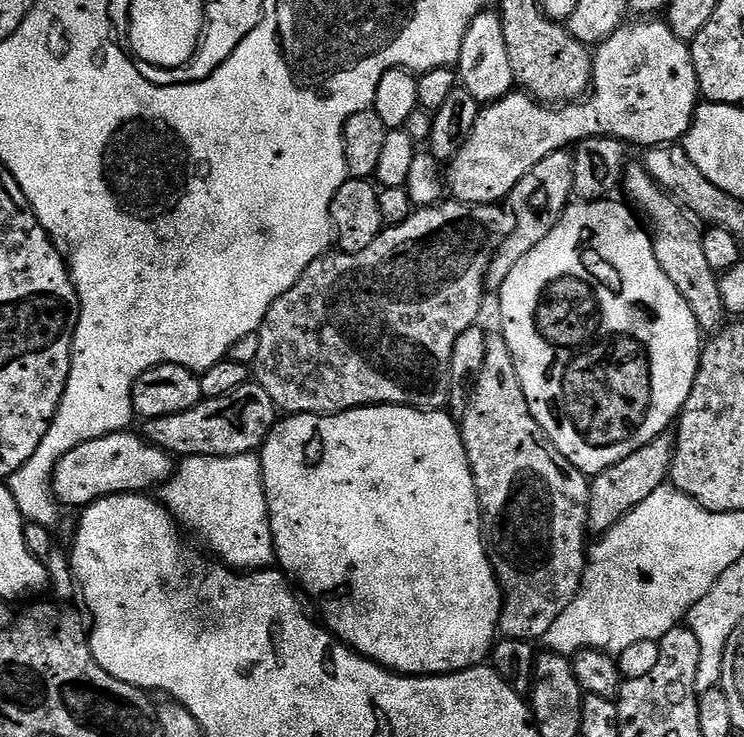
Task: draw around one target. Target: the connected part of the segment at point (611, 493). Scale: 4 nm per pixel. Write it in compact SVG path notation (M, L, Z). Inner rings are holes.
M665 434L654 442L642 446L642 450L634 450L630 458L622 458L622 462L591 477L588 490L589 533L607 534L618 521L626 518L626 514L630 514L630 510L646 502L646 498L650 498L654 490L665 487L672 470L672 454L675 450L675 439Z

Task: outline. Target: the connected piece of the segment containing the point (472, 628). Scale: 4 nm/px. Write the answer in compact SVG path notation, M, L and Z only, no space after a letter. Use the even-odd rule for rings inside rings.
M374 404L366 408L351 408L348 412L335 412L332 416L292 414L277 419L258 455L264 471L264 493L272 541L276 547L275 563L289 577L295 580L296 576L295 583L301 589L304 587L312 596L324 596L328 604L320 608L324 615L322 623L340 643L401 676L446 676L449 672L483 665L489 659L492 646L498 639L504 598L500 595L500 583L484 548L484 524L480 521L480 503L474 474L466 458L466 446L460 437L457 421L447 411L407 408L404 404Z

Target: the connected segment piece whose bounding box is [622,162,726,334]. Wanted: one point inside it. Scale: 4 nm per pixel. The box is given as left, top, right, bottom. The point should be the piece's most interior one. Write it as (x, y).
(676, 237)

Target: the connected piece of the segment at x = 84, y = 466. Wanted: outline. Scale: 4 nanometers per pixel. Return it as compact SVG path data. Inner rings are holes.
M132 430L110 432L102 438L74 446L74 450L56 463L52 474L52 495L61 505L69 504L75 510L83 510L107 496L144 494L155 484L167 485L173 471L173 457L145 440L143 435L136 433L135 436Z

